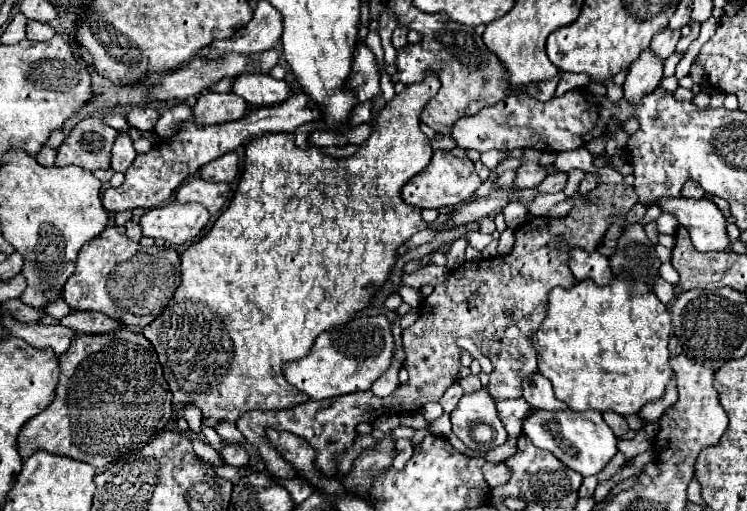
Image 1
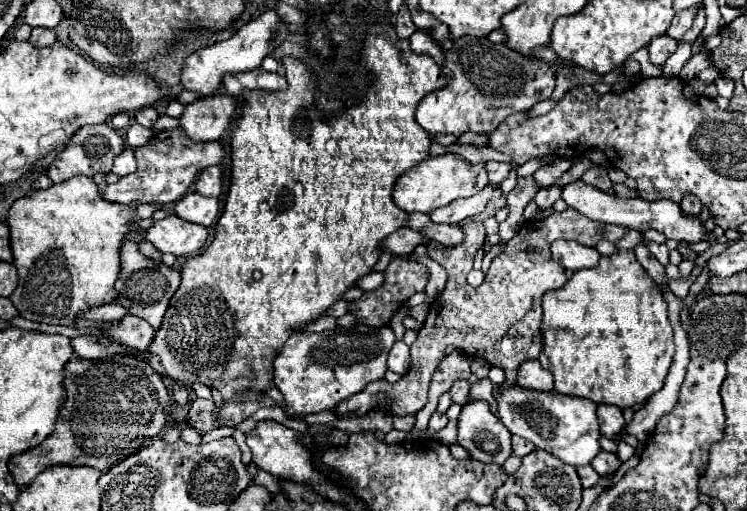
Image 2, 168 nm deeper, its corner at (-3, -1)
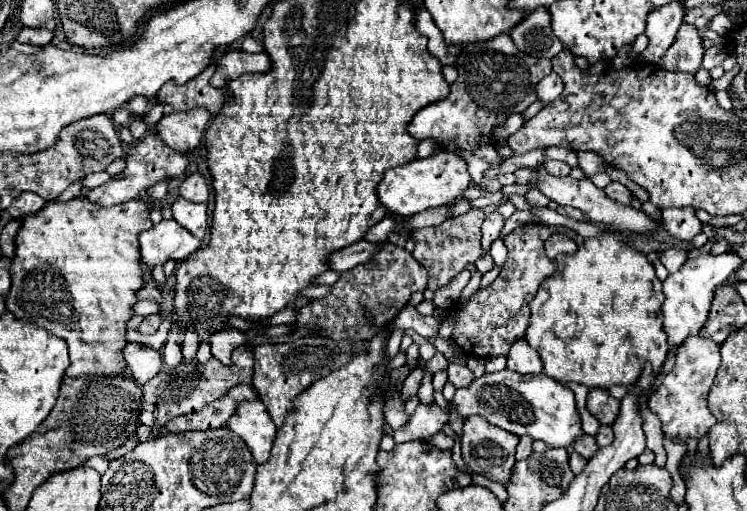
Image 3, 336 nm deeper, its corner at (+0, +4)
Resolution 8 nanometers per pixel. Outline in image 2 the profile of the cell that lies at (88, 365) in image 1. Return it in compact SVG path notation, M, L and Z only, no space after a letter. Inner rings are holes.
M116 356L108 360L70 360L64 370L66 402L58 414L54 432L36 448L10 460L14 482L24 490L42 470L56 464L90 466L110 470L140 446L156 438L166 422L166 408L172 402L162 376L138 356ZM116 406L120 406L116 410Z

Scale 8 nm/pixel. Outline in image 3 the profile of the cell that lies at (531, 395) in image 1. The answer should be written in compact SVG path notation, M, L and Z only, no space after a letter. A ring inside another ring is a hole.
M519 339L507 355L507 369L527 375L539 375L543 371L543 361L525 339Z

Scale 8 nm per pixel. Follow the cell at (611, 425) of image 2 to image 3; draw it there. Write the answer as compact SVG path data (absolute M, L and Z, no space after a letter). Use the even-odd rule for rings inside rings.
M591 389L587 395L587 409L601 425L611 425L619 415L619 401L605 389Z

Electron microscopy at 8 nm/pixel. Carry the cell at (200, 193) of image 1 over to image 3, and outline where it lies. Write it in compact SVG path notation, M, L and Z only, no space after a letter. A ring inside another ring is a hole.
M177 197L173 203L173 219L191 231L195 237L203 239L207 231L207 203L193 203L183 197Z

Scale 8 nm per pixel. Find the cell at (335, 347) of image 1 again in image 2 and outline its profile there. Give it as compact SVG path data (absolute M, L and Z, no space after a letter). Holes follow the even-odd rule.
M352 326L324 330L318 334L292 332L272 362L272 380L284 396L286 418L318 414L334 408L338 402L364 390L368 382L384 378L384 372L388 370L386 358L394 342L396 336L390 326Z

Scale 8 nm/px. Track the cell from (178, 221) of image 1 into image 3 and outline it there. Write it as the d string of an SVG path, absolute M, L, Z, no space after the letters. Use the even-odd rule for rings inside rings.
M163 219L161 223L143 231L139 235L139 243L141 259L149 267L163 265L169 259L183 261L201 245L201 241L193 233L183 229L175 219Z

